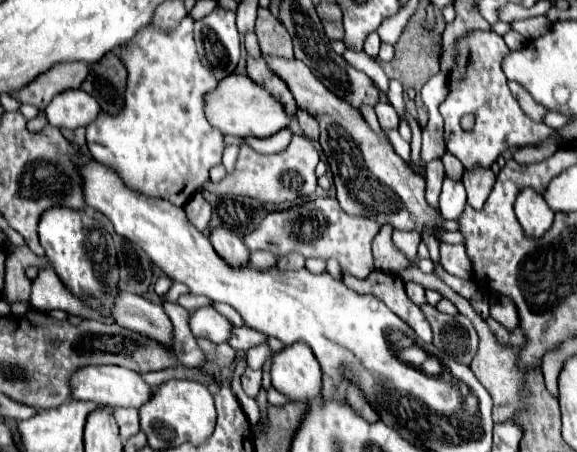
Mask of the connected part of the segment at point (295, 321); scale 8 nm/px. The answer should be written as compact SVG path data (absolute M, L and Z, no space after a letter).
M88 156L82 158L80 172L84 178L86 204L108 216L120 236L138 242L168 278L186 284L194 294L230 304L248 328L274 336L284 346L306 342L334 386L344 382L344 370L348 370L348 384L356 384L368 400L380 400L388 390L398 390L404 396L410 394L418 398L432 414L452 416L462 410L464 398L452 380L428 376L394 356L388 342L390 332L400 330L412 340L418 338L414 330L378 298L358 294L330 274L312 274L308 268L280 270L278 266L272 266L258 270L250 266L250 262L246 262L246 266L230 266L220 258L210 240L190 224L184 208L130 190L112 168L106 168Z

